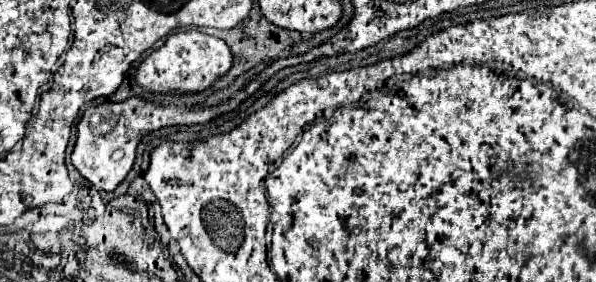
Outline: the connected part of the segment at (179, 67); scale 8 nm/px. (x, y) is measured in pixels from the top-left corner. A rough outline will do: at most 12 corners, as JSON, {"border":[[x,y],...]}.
{"border":[[171,34],[135,70],[153,94],[209,90],[233,66],[225,40]]}

